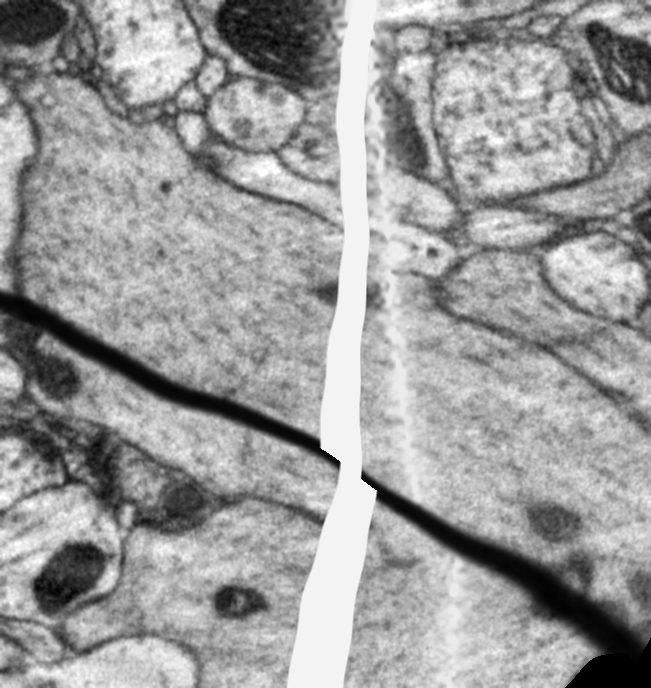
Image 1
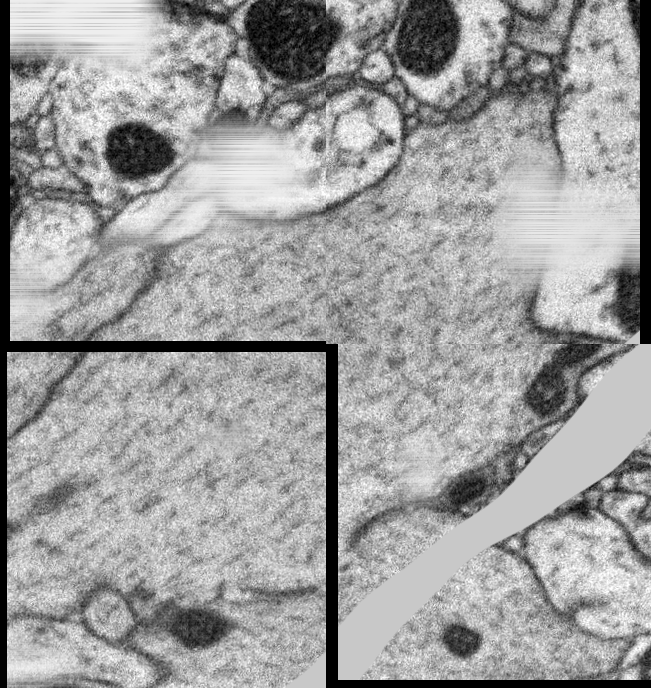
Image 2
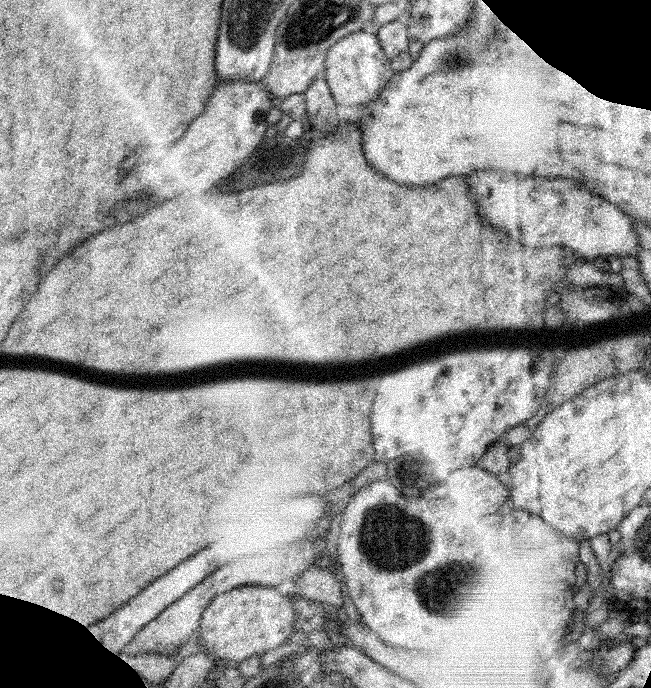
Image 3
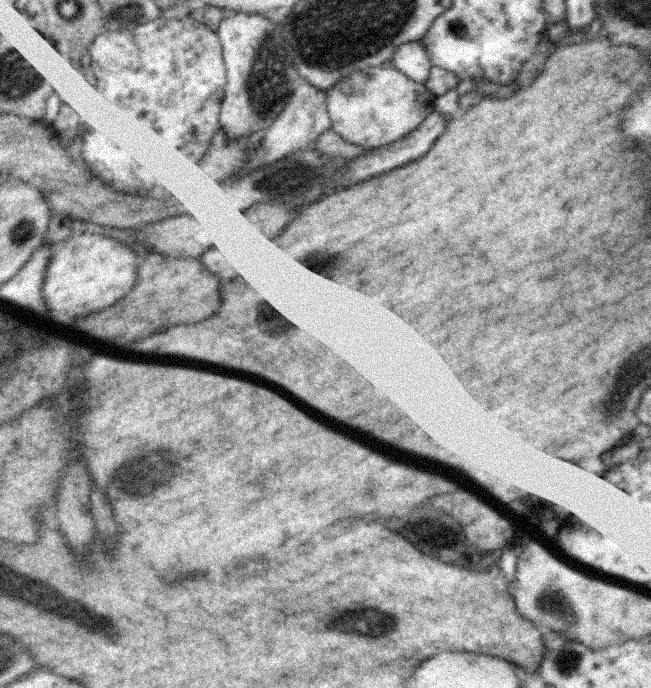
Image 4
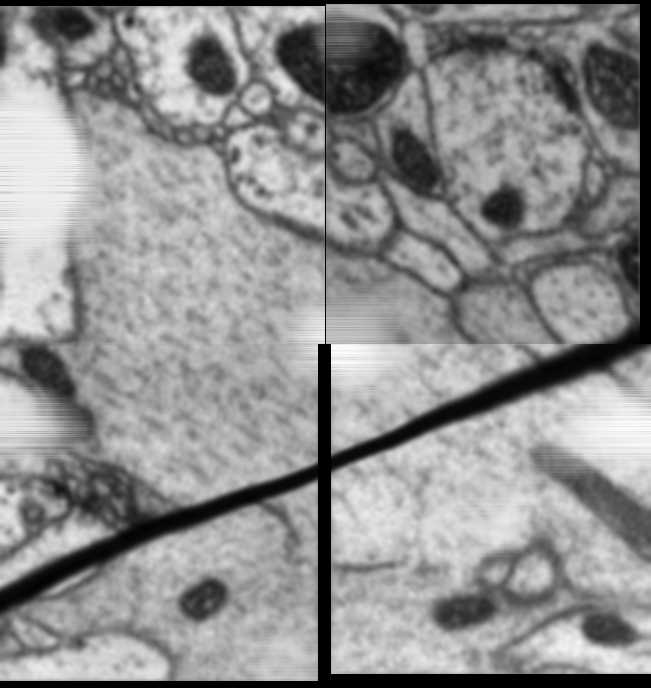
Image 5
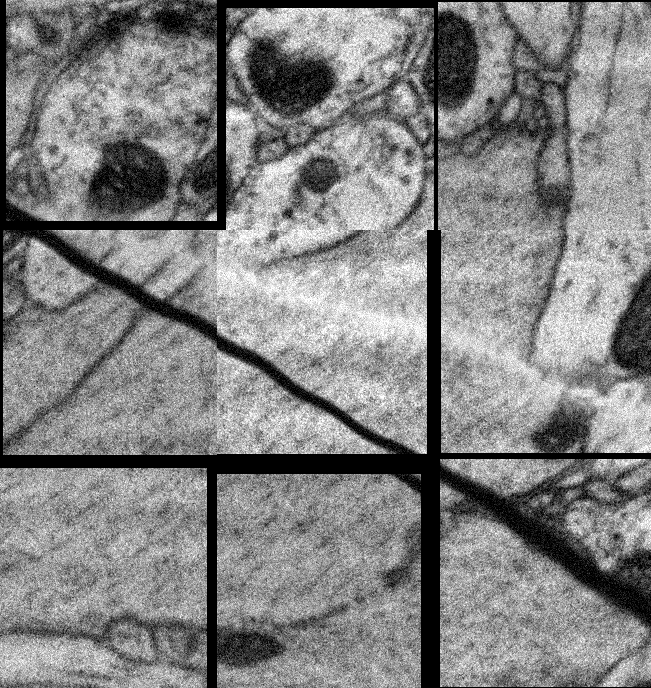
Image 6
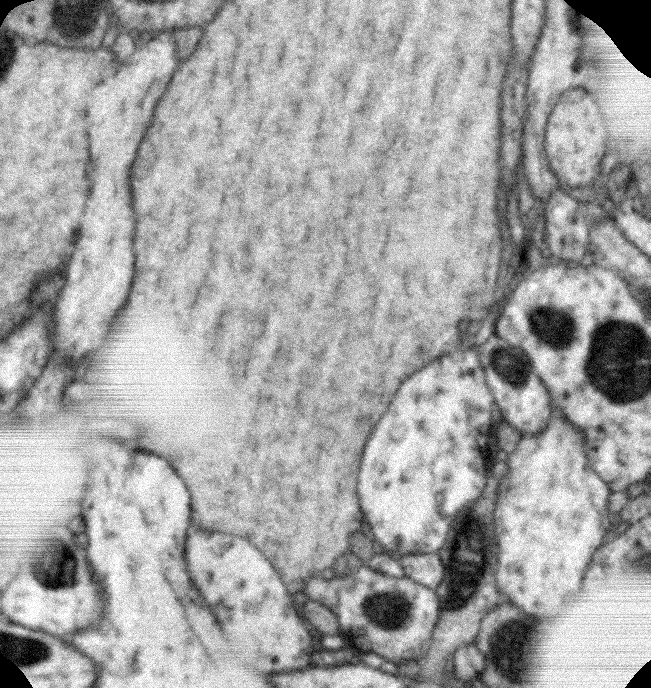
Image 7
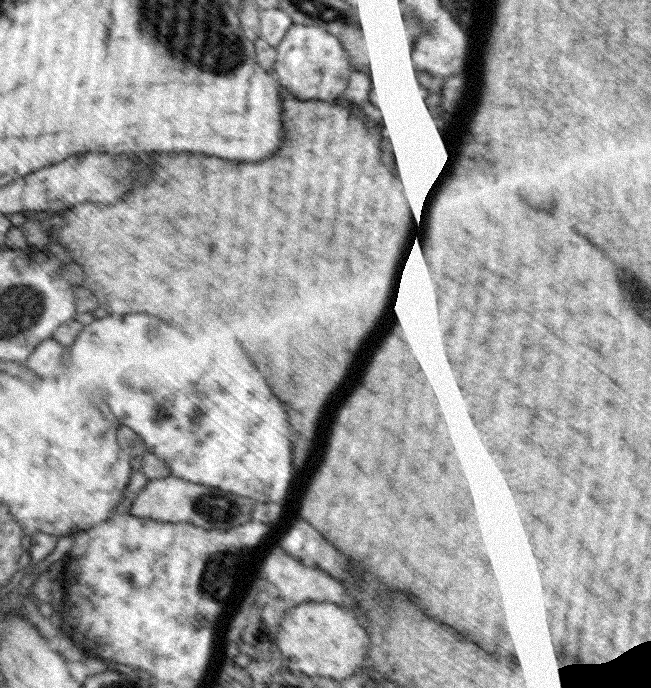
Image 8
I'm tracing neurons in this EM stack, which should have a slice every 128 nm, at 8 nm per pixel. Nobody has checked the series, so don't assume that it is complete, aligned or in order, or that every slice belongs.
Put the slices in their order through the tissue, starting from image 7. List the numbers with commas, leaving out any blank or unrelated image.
7, 3, 8, 6, 2, 5, 1, 4

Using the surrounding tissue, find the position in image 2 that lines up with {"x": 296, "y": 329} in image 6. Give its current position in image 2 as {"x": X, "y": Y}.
{"x": 291, "y": 294}

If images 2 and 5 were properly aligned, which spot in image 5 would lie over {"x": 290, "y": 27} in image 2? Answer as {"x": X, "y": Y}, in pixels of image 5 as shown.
{"x": 360, "y": 63}

